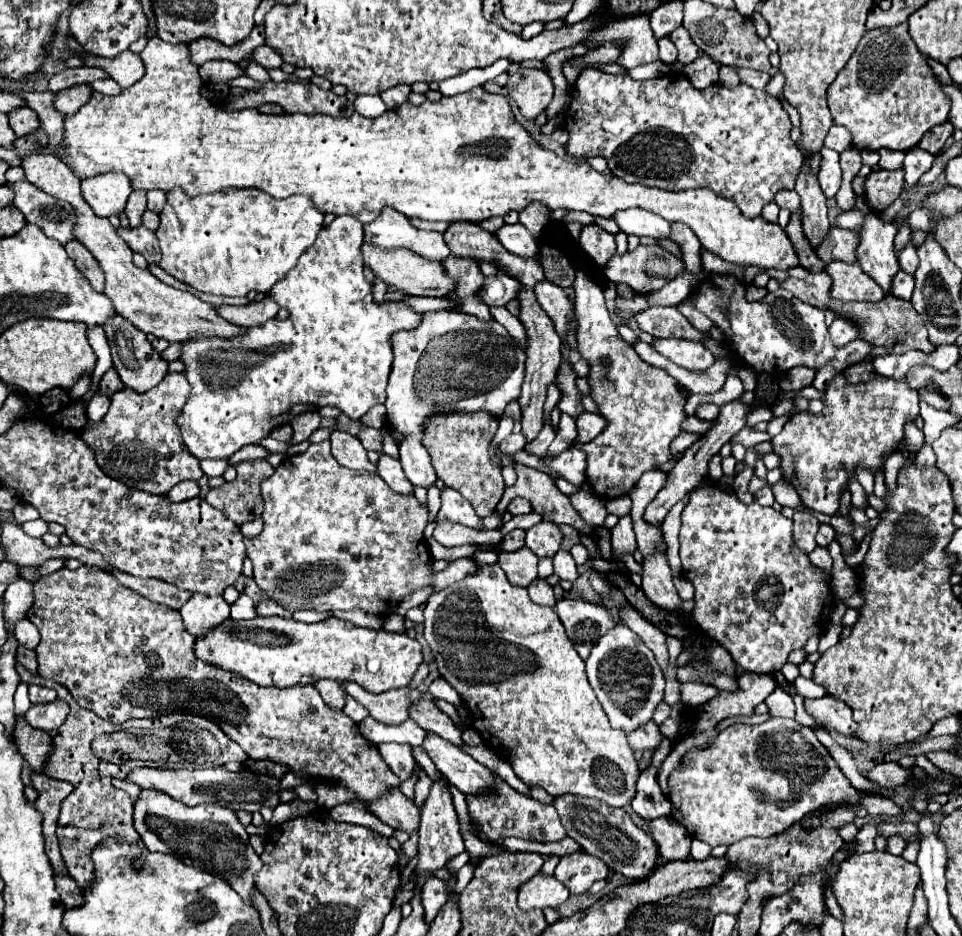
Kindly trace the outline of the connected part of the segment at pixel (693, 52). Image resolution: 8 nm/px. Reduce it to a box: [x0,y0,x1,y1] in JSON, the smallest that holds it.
[669,27,701,65]

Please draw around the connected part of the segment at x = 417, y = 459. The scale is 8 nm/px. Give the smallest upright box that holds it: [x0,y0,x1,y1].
[387,311,523,489]

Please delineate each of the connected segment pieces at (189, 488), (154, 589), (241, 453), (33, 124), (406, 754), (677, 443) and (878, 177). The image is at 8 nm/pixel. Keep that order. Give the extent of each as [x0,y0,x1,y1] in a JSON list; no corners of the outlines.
[[167,481,199,503],[113,571,191,609],[229,445,267,466],[9,107,39,137],[379,743,415,781],[670,432,701,456],[867,169,903,213]]

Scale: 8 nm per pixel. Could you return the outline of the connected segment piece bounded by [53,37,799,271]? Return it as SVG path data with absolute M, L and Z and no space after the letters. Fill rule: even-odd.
M151 37L139 57L147 69L141 81L117 97L93 93L87 105L75 115L65 117L65 145L63 151L53 155L71 165L81 179L107 171L121 171L131 177L133 189L145 191L171 191L173 187L183 187L187 195L203 195L227 187L255 187L267 191L275 199L307 195L319 211L353 215L363 225L371 223L383 207L391 207L407 217L447 223L479 223L491 217L503 217L509 211L523 211L533 201L543 203L547 209L587 211L605 219L613 219L617 211L639 207L661 215L669 223L685 223L697 235L703 249L723 261L781 271L799 265L799 257L787 233L777 223L767 223L763 217L745 217L731 199L715 195L711 189L663 191L659 187L627 183L615 175L601 175L587 161L565 161L553 151L543 149L527 129L515 121L509 101L503 95L487 93L483 87L443 97L437 103L427 99L419 107L405 103L397 109L387 109L375 119L367 119L359 113L353 113L351 117L331 117L323 113L263 115L257 109L223 111L221 105L201 97L199 87L203 81L199 77L199 67L189 59L187 45L171 47L171 43Z

